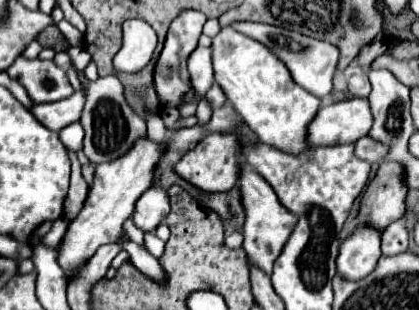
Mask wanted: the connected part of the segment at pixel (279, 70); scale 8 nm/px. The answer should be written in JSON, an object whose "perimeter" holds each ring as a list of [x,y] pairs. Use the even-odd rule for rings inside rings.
{"perimeter":[[[229,26],[213,38],[211,50],[215,82],[221,86],[243,122],[257,134],[257,138],[291,154],[299,154],[303,148],[307,148],[305,128],[317,114],[321,100],[297,86],[287,66],[275,54],[271,54],[269,48],[235,32]]]}

